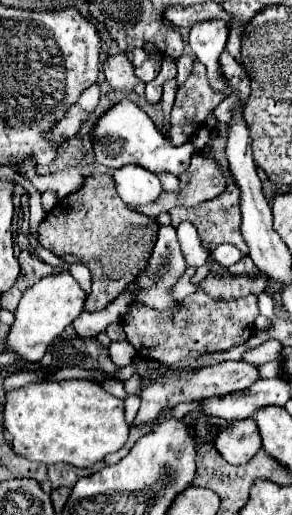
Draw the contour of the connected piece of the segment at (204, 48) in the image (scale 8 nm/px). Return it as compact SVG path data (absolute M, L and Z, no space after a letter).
M223 20L195 22L189 32L189 46L191 46L193 54L197 56L197 60L205 64L207 76L213 82L213 86L219 92L229 96L231 88L223 80L223 76L219 76L219 62L217 62L219 54L225 50L227 34L229 34L229 30Z

